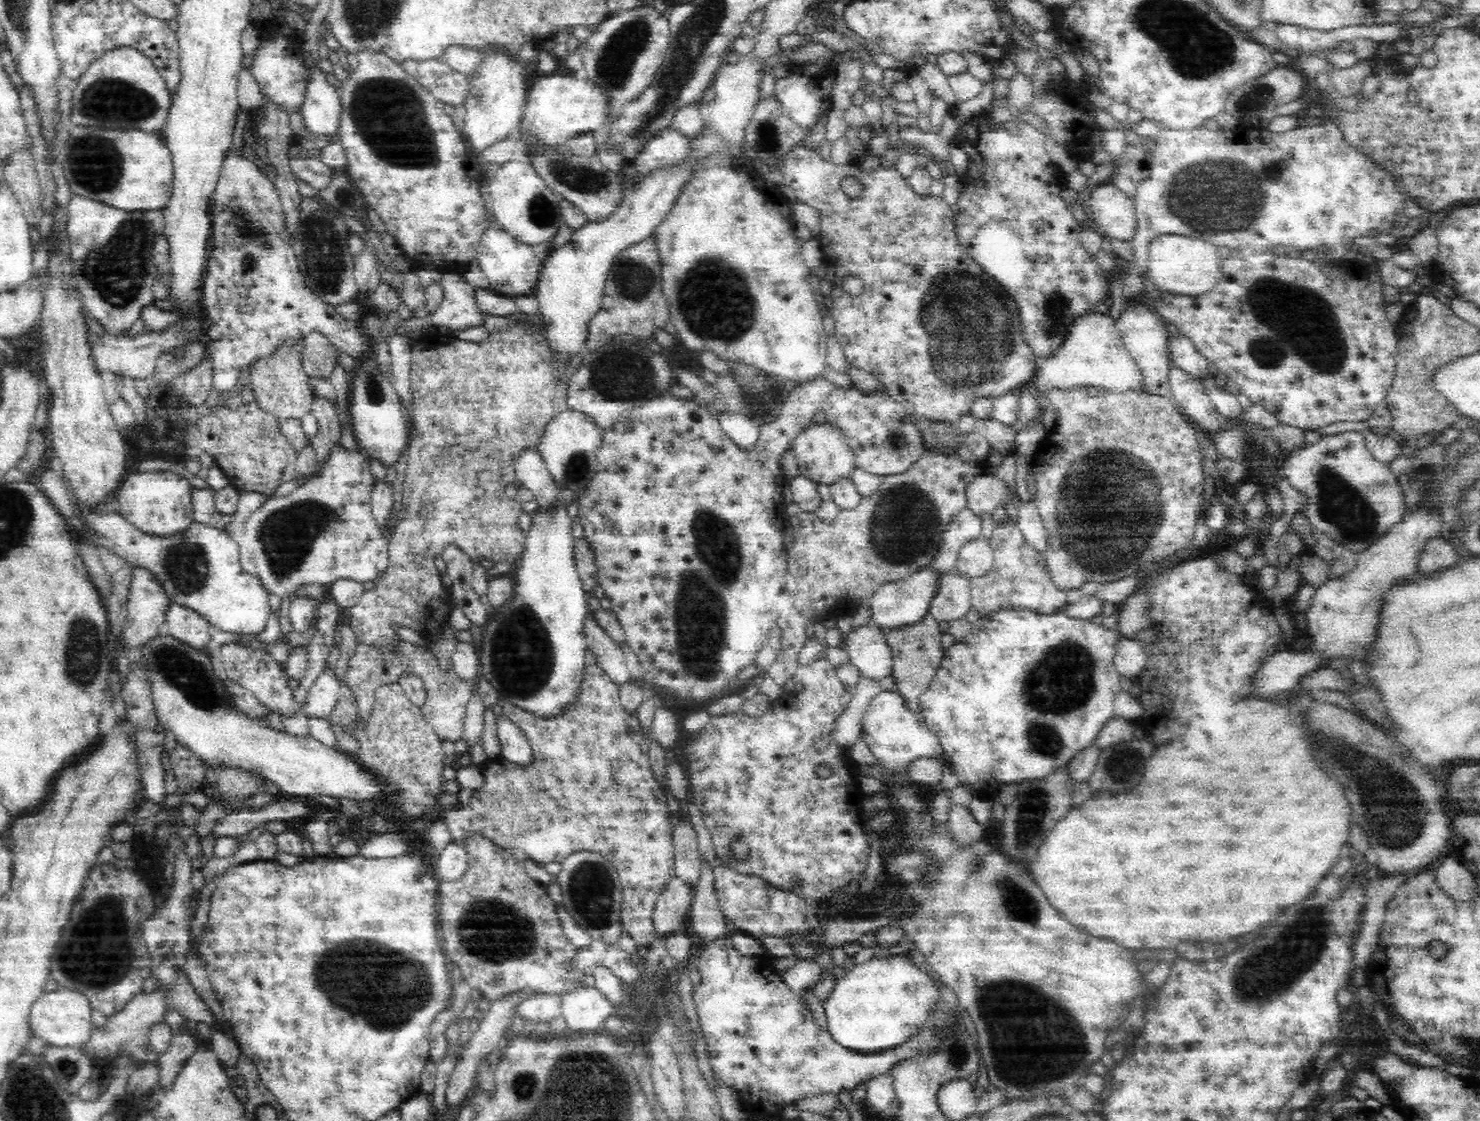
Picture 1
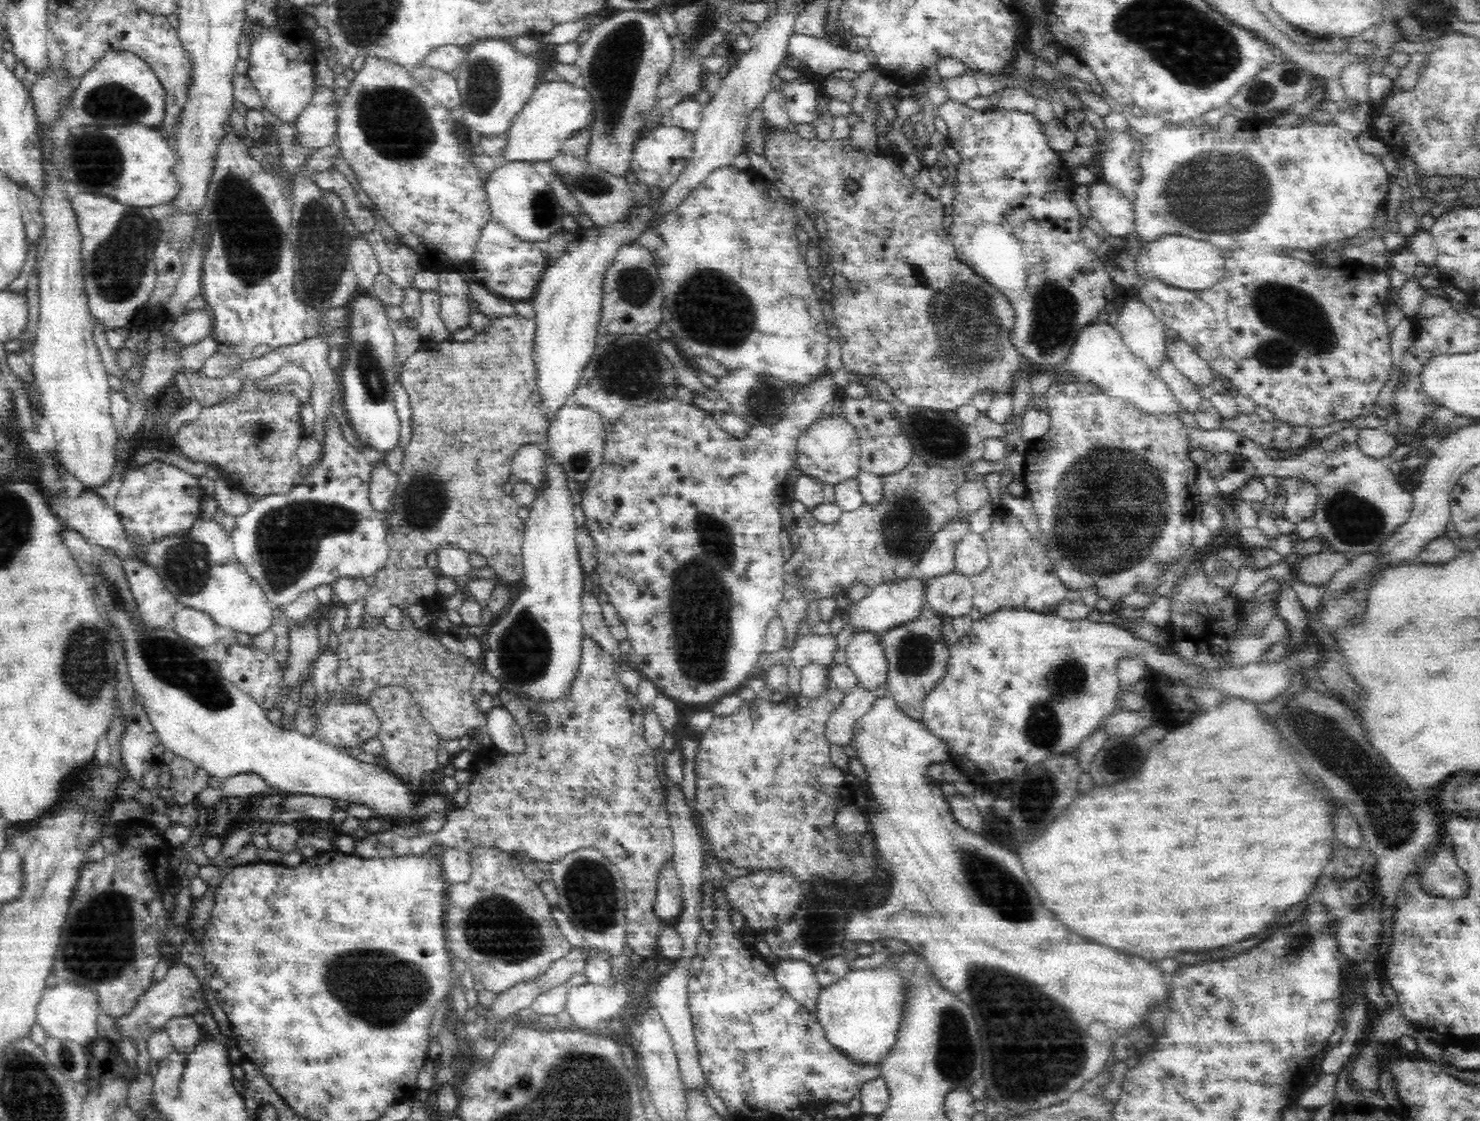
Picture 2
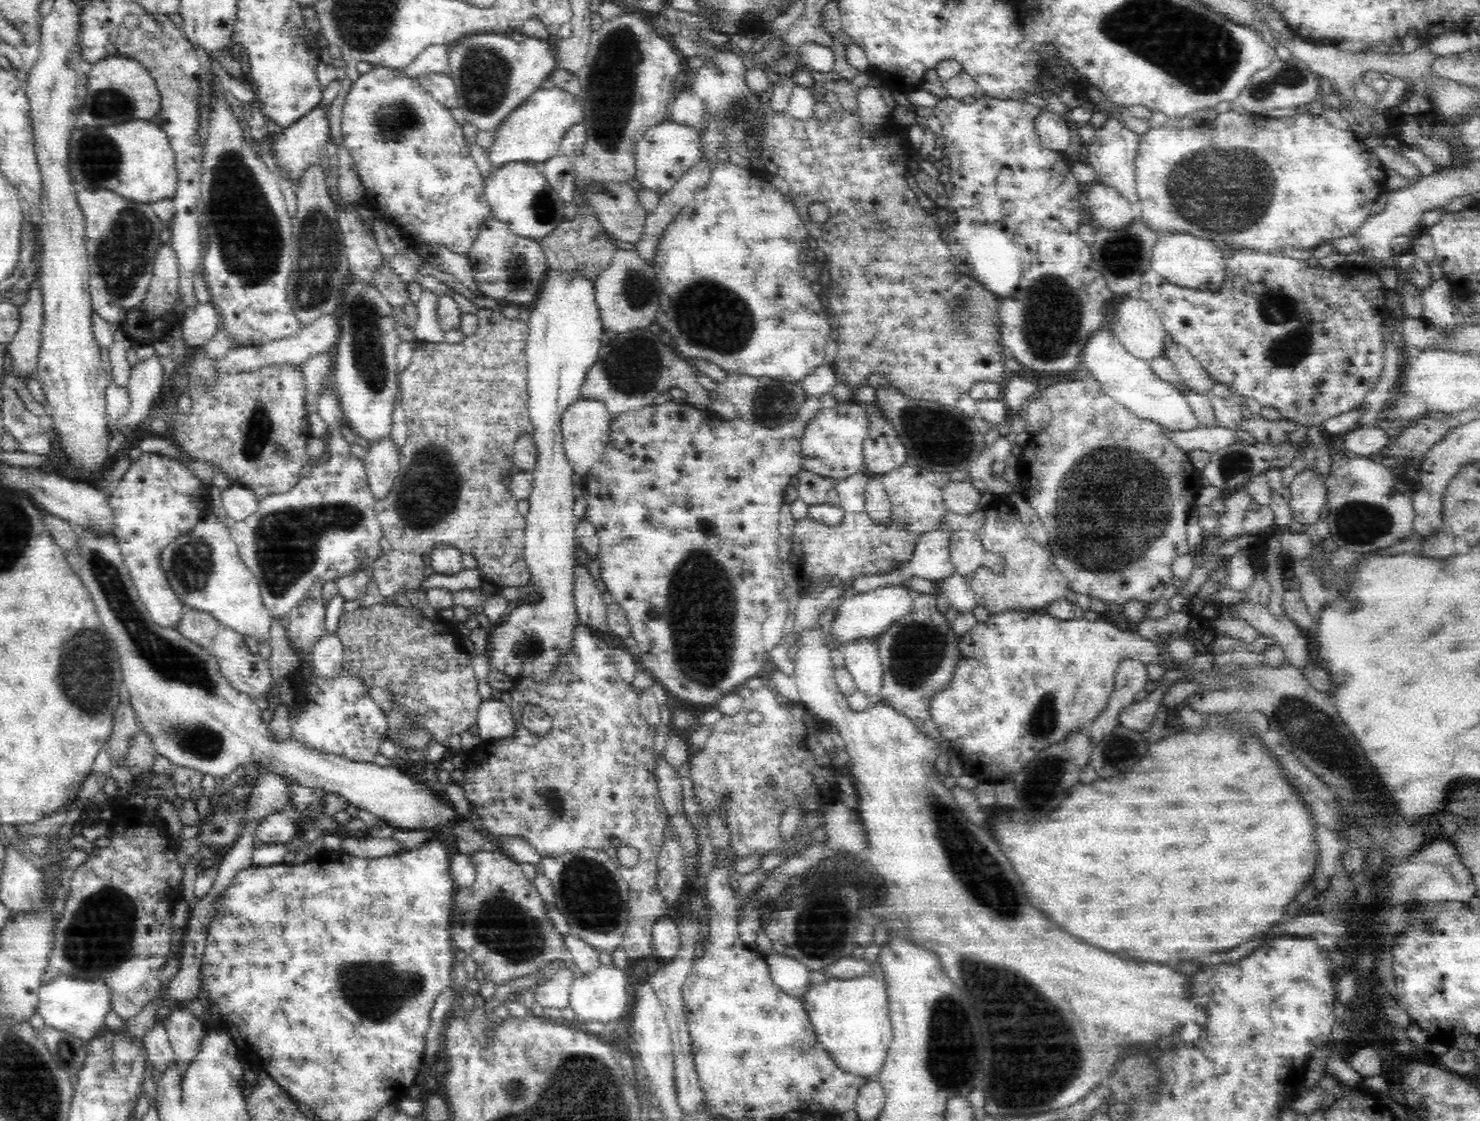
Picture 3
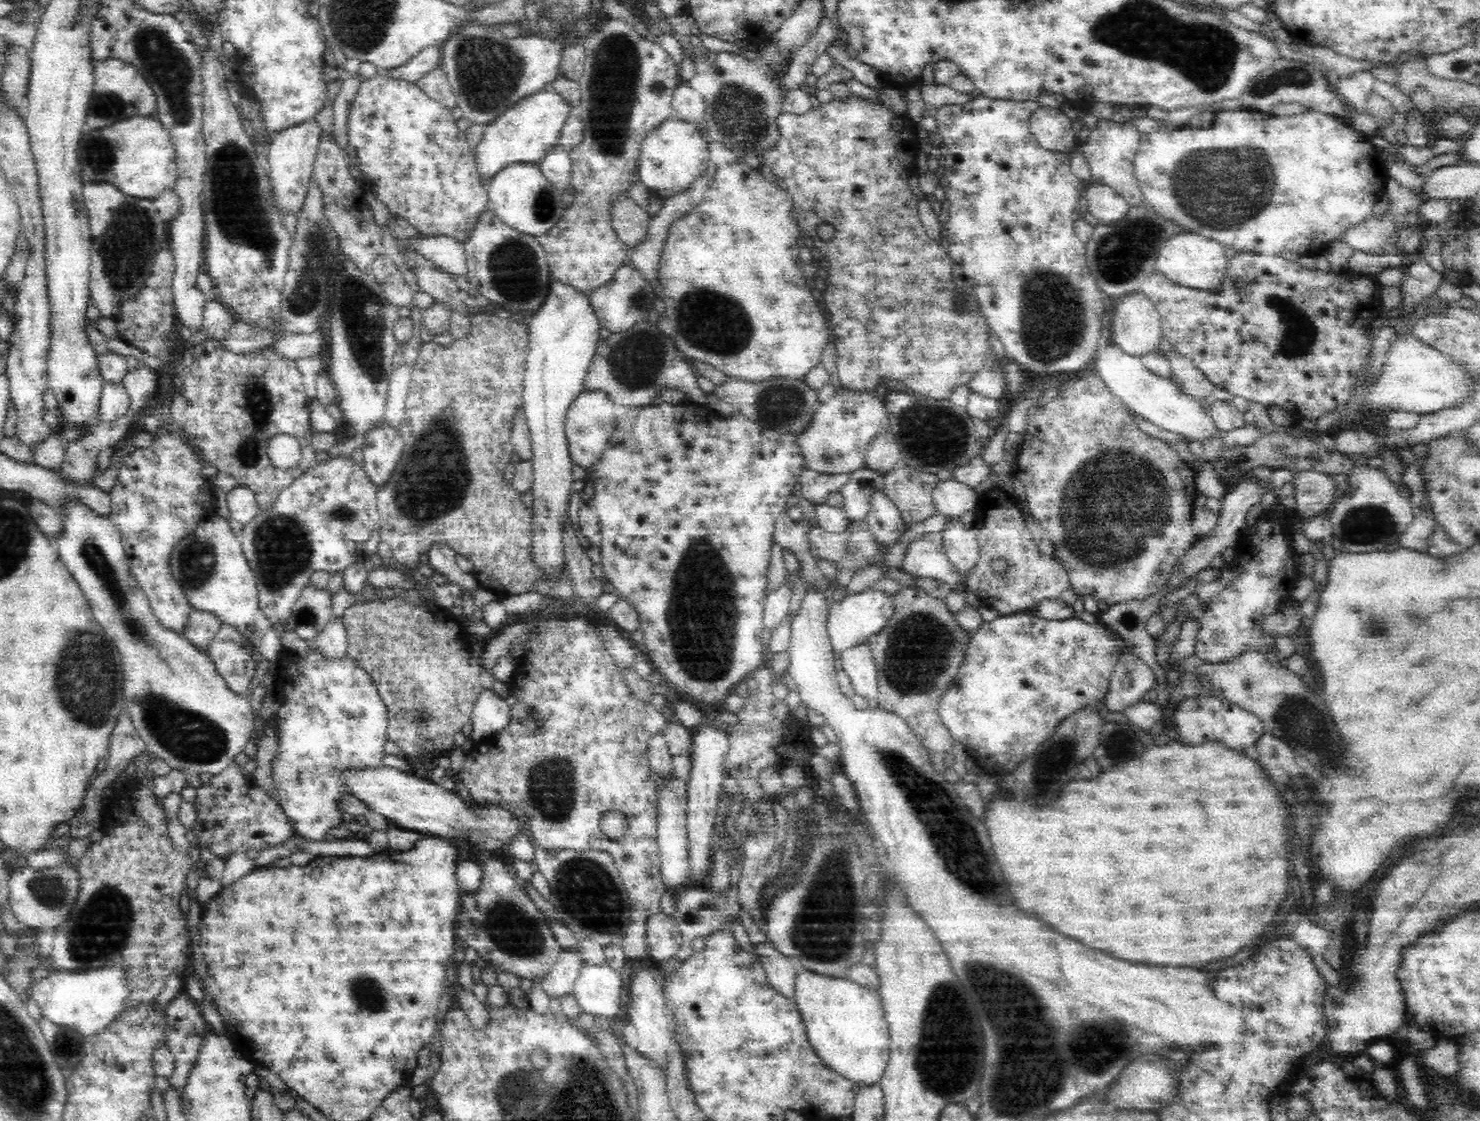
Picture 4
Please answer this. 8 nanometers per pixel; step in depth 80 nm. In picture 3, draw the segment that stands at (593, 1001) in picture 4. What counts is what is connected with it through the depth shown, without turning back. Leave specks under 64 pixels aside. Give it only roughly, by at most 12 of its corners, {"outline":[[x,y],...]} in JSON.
{"outline":[[600,968],[571,984],[574,1026],[620,1016],[626,974]]}

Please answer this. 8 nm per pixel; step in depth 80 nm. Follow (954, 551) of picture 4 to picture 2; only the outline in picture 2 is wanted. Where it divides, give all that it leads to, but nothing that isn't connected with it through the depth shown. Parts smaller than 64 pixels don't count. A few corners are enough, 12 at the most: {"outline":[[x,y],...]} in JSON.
{"outline":[[978,533],[959,542],[955,570],[967,577],[990,564],[988,545]]}

